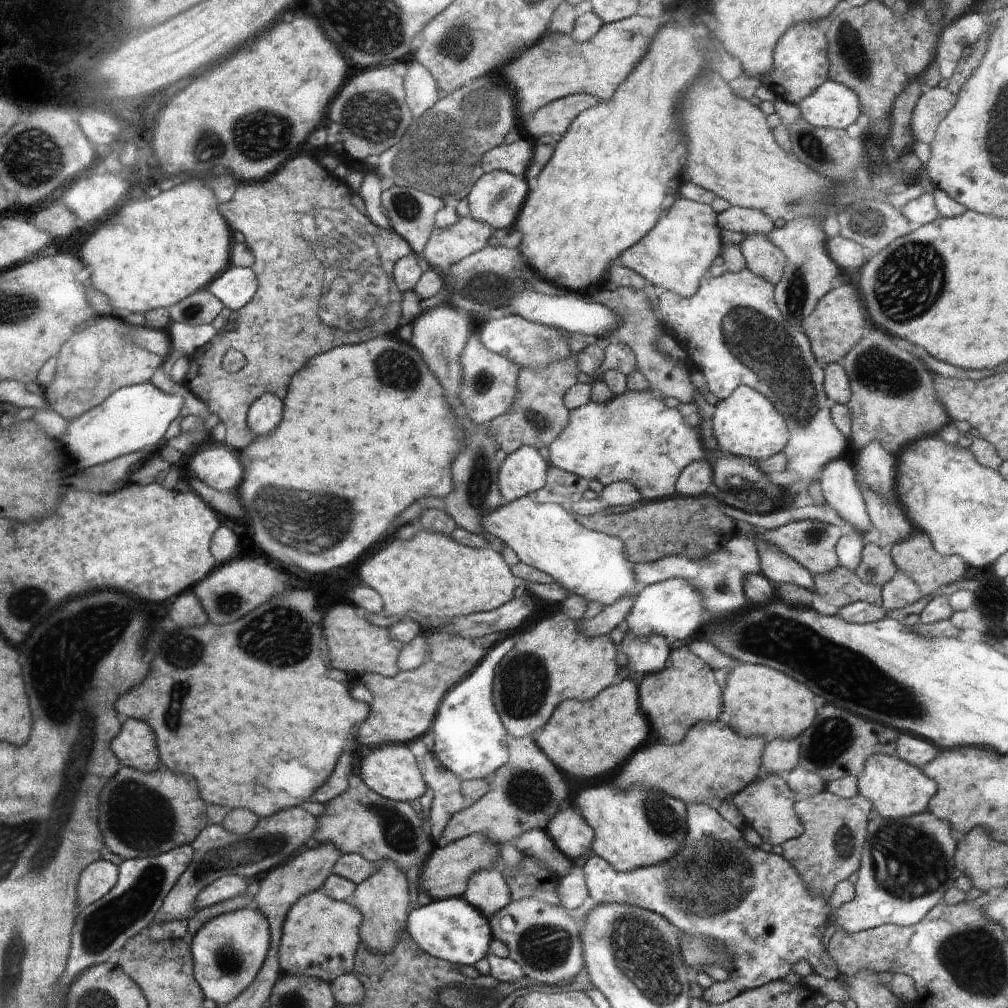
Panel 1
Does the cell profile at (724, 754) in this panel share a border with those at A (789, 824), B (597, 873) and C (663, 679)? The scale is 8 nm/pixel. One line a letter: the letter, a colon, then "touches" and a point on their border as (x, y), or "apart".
A: touches (747, 786)
B: touches (703, 802)
C: touches (687, 732)

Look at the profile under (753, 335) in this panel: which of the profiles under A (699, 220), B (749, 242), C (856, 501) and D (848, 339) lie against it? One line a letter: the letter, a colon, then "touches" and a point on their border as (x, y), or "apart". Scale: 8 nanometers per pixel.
A: touches (689, 295)
B: touches (760, 275)
C: touches (829, 462)
D: touches (810, 347)

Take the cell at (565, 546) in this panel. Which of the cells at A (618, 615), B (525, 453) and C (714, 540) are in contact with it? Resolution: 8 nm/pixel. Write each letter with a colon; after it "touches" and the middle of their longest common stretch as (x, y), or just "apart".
A: touches (619, 599)
B: touches (519, 498)
C: touches (607, 534)

